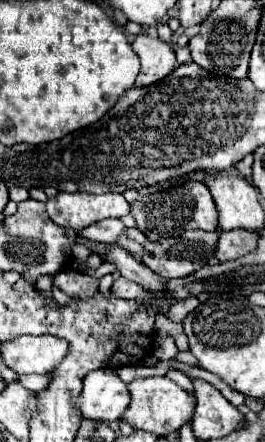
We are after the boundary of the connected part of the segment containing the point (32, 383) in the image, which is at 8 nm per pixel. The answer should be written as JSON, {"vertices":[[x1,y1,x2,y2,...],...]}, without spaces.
{"vertices":[[19,375,19,381,23,387,27,387,29,391,43,391,45,387,49,387,53,375]]}

